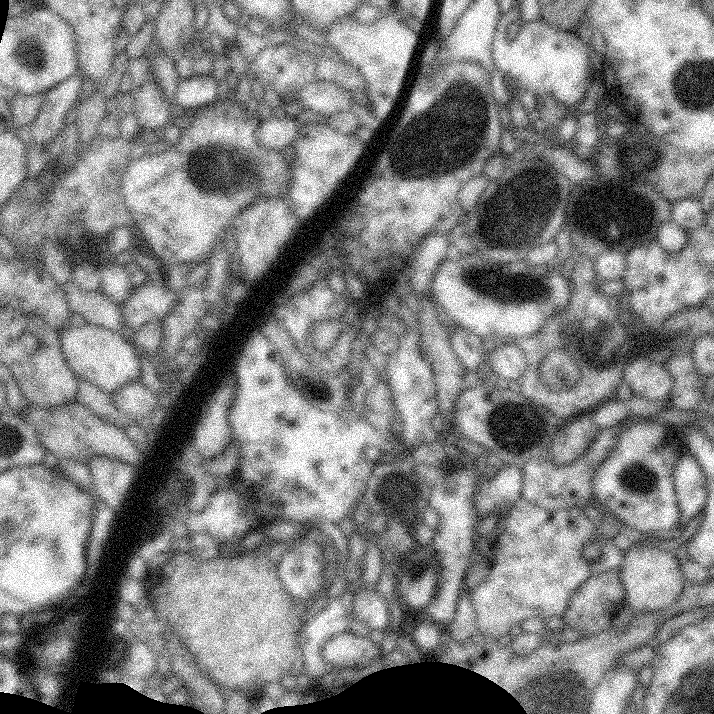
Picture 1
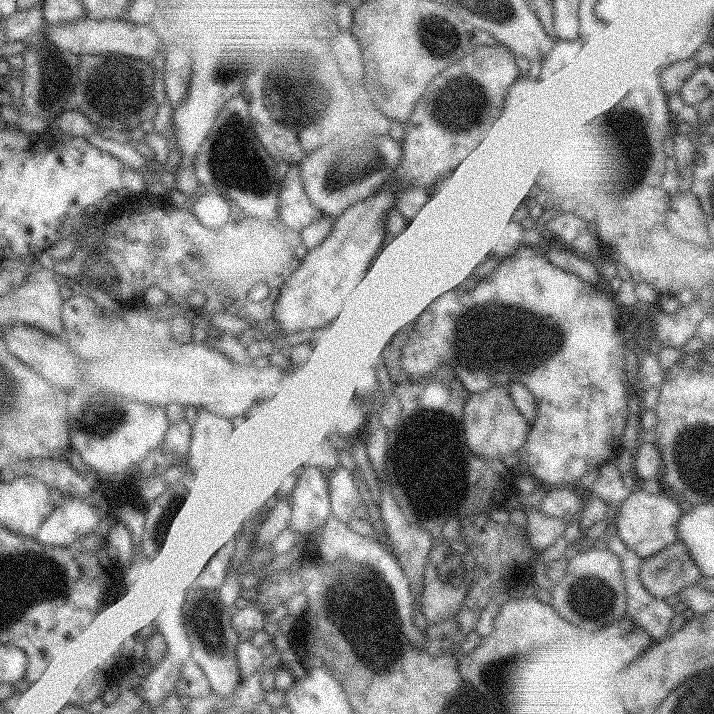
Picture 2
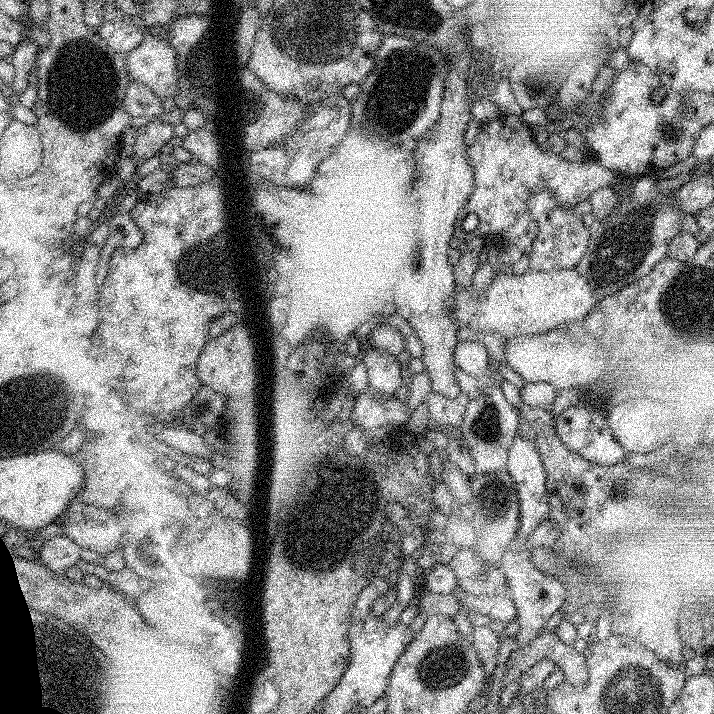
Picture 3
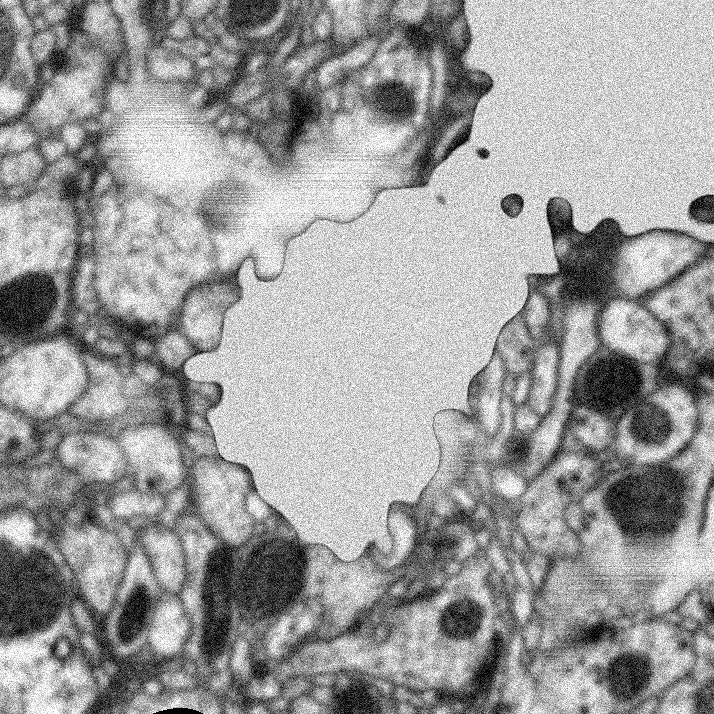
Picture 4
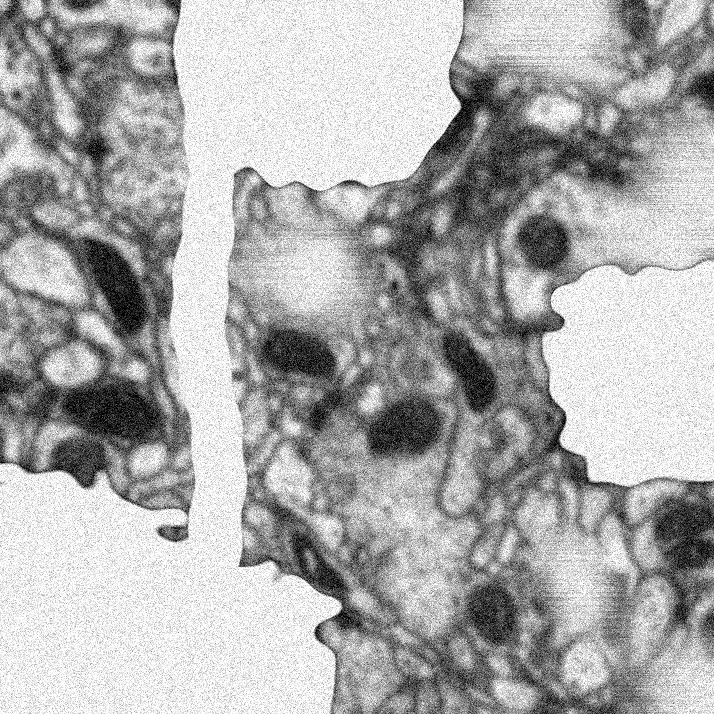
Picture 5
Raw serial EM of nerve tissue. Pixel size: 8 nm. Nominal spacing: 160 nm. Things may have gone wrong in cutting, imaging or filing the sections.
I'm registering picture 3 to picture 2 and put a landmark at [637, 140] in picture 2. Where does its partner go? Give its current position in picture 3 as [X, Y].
[65, 74]

